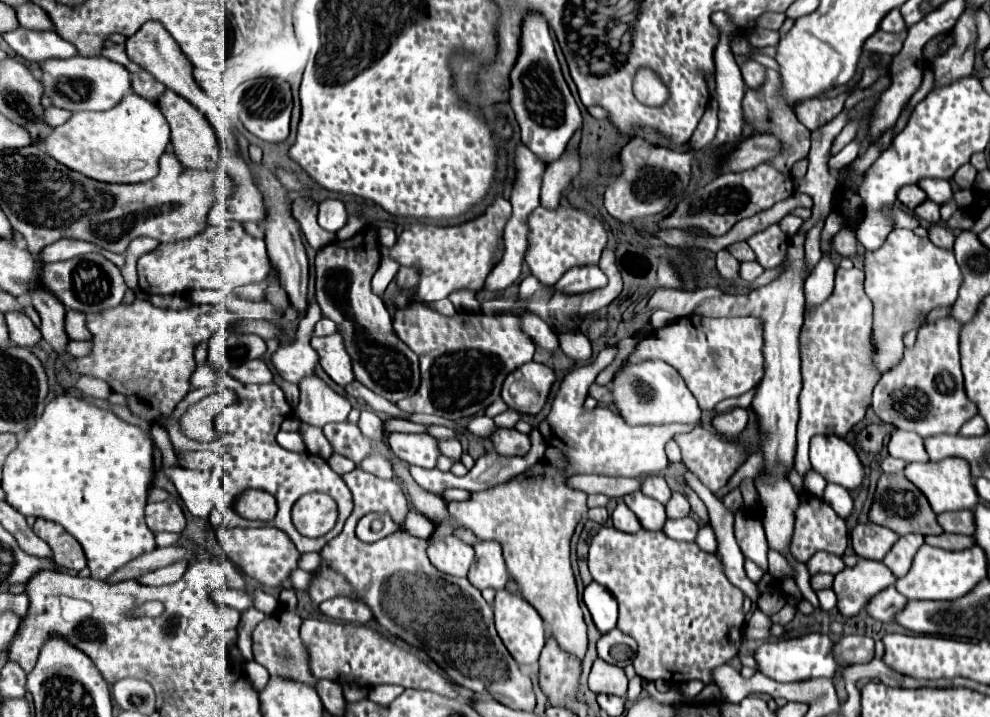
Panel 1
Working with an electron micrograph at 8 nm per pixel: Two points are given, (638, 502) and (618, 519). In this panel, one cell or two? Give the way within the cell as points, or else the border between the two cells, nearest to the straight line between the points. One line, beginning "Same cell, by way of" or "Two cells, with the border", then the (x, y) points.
Two cells, with the border (622, 500), (636, 514), (636, 517), (638, 517), (638, 519), (640, 520), (640, 523), (642, 524), (643, 528)

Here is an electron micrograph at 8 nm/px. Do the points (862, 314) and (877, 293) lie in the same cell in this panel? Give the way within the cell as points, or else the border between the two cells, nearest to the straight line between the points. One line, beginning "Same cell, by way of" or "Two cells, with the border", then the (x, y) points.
Two cells, with the border (864, 271), (864, 293), (868, 296), (868, 299), (870, 299), (873, 305), (872, 363), (875, 365), (876, 371), (878, 371), (880, 377)

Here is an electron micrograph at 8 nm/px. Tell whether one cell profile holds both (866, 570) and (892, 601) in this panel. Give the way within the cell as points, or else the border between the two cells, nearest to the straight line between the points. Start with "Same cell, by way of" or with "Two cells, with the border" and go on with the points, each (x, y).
Two cells, with the border (865, 610), (868, 601), (871, 601), (871, 598), (876, 596), (876, 593), (879, 593), (882, 589), (894, 586)

